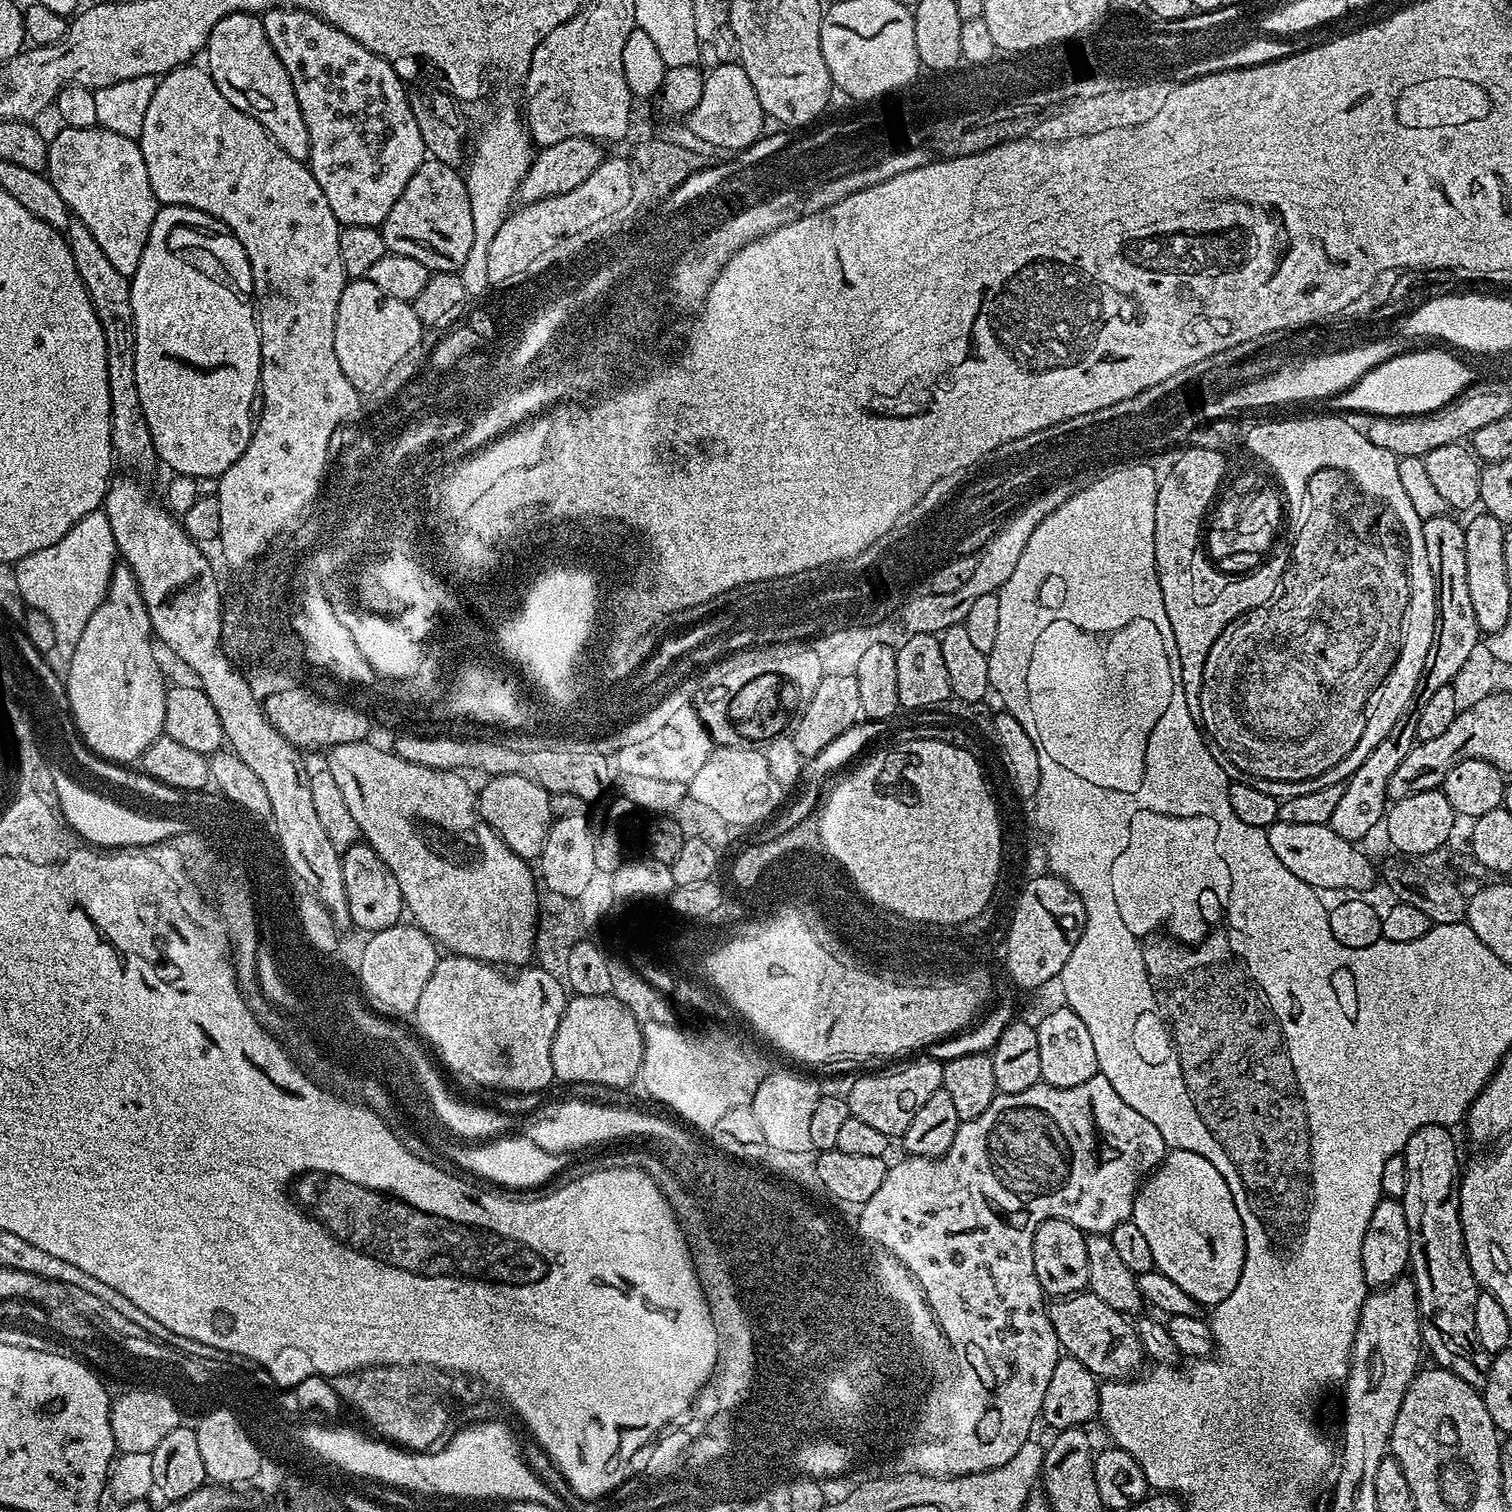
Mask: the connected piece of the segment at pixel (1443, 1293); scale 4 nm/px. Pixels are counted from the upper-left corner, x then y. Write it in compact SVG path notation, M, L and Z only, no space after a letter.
M1442 1124L1422 1126L1410 1134L1402 1153L1406 1162L1406 1194L1402 1201L1406 1210L1406 1226L1410 1230L1410 1279L1416 1283L1416 1297L1420 1311L1420 1333L1424 1339L1424 1348L1433 1356L1439 1367L1458 1374L1458 1378L1467 1384L1473 1384L1477 1390L1483 1389L1488 1377L1488 1367L1492 1356L1482 1350L1478 1330L1474 1330L1474 1302L1478 1302L1481 1287L1476 1283L1470 1270L1470 1262L1464 1245L1462 1222L1460 1221L1460 1190L1458 1173L1462 1163L1456 1157L1456 1140L1452 1137L1453 1129Z

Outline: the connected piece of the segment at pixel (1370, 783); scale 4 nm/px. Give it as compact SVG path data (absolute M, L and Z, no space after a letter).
M1406 711L1402 714L1402 718L1398 718L1394 730L1390 730L1390 734L1386 734L1386 738L1382 738L1382 742L1378 742L1378 746L1374 750L1370 750L1370 758L1366 758L1366 762L1362 762L1362 766L1358 766L1356 773L1344 784L1344 793L1339 799L1330 821L1335 834L1348 841L1359 842L1358 840L1363 836L1368 836L1375 830L1379 820L1381 823L1385 819L1386 805L1390 800L1388 783L1394 770L1398 770L1402 758L1406 758L1406 754L1410 754L1412 747L1418 743L1417 730L1416 712Z

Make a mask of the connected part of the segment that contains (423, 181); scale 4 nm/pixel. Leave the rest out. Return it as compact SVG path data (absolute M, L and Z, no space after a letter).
M433 158L425 159L418 170L414 170L414 178L406 182L406 190L398 194L398 202L390 206L390 214L386 214L382 225L384 246L391 255L415 258L428 268L429 273L459 273L470 254L470 246L474 246L474 217L470 215L470 194L465 177L458 173L455 167Z

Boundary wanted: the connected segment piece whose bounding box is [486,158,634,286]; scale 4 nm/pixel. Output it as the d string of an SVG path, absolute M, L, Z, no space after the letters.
M606 158L598 166L598 170L594 170L594 174L590 174L590 178L582 182L582 186L574 186L574 190L566 194L517 207L505 216L498 226L498 234L494 234L490 242L490 250L486 250L489 285L495 286L497 282L512 277L512 273L520 272L533 256L539 256L548 245L555 244L559 236L576 232L593 220L599 220L601 216L615 211L620 204L628 203L629 185L634 181L634 168L627 159L624 160Z

